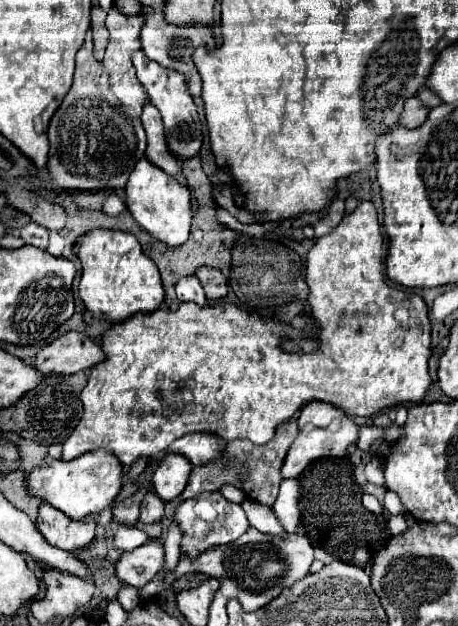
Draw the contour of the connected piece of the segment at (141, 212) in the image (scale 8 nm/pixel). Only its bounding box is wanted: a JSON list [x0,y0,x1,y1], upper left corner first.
[126,158,194,246]

